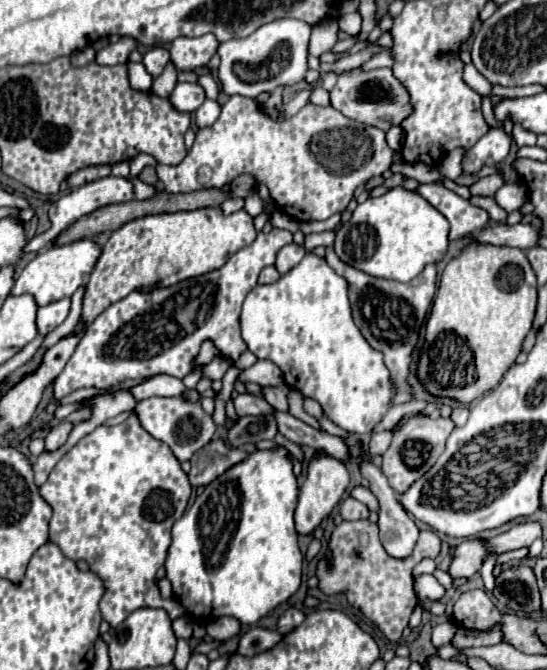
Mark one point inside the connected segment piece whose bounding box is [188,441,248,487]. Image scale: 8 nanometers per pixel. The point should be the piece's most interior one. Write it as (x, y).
(211, 461)

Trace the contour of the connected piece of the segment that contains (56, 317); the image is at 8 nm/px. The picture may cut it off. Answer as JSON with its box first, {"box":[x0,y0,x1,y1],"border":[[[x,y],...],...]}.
{"box":[36,299,70,335],"border":[[[60,299],[50,305],[38,307],[38,317],[36,317],[38,333],[46,335],[52,329],[56,329],[68,317],[68,311],[70,311],[70,299]]]}

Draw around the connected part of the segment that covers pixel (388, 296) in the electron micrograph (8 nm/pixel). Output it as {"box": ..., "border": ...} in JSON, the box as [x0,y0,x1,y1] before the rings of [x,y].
{"box":[326,247,436,403],"border":[[[326,247],[326,261],[334,267],[338,275],[342,275],[348,281],[348,297],[352,303],[352,315],[362,331],[362,335],[368,339],[368,343],[374,349],[380,349],[384,353],[384,363],[392,373],[394,381],[394,399],[392,403],[404,403],[410,401],[410,391],[408,385],[404,383],[408,375],[408,367],[412,361],[412,349],[418,339],[418,331],[426,321],[428,307],[432,305],[434,293],[436,293],[436,265],[426,265],[424,271],[414,277],[410,283],[398,283],[398,281],[388,281],[380,277],[372,277],[356,267],[350,267],[342,263],[336,255],[334,249]]]}

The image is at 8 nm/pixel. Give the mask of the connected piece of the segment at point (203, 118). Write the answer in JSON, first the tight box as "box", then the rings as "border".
{"box":[196,99,220,127],"border":[[[206,99],[198,109],[196,109],[196,125],[198,127],[210,127],[220,115],[220,103],[214,99]]]}

